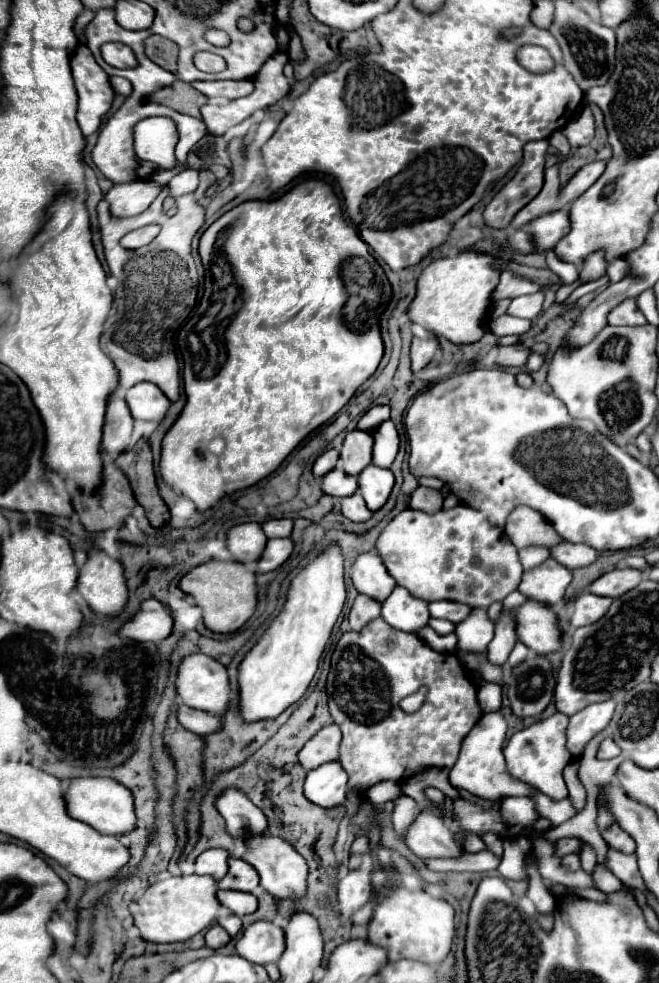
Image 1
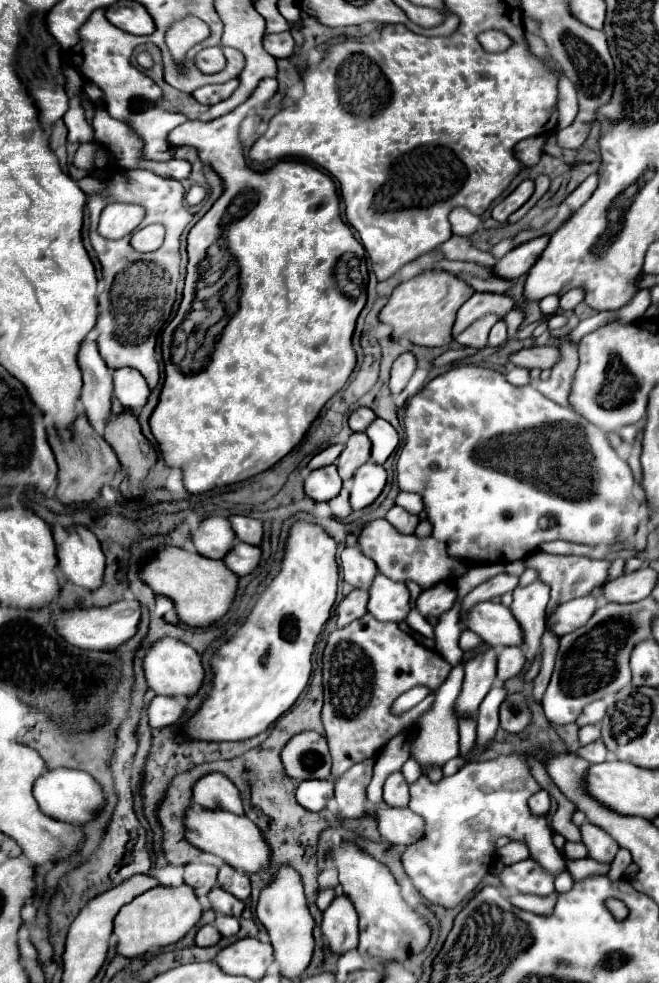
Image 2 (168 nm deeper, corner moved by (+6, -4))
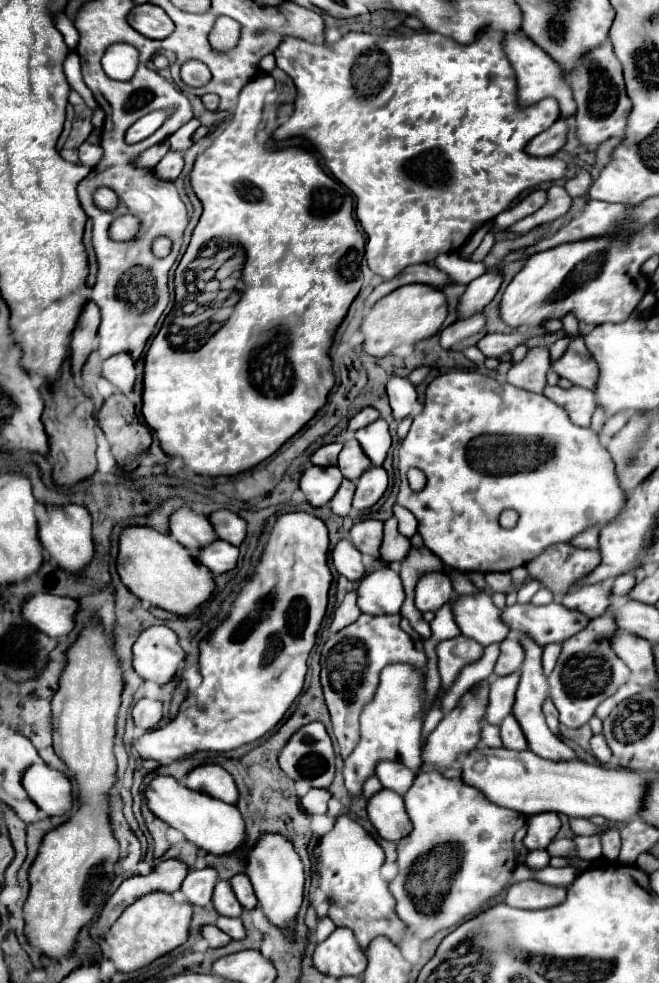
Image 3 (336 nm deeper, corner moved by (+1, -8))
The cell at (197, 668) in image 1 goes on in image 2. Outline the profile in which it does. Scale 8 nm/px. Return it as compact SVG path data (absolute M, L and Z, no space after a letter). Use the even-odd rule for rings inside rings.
M170 636L158 638L146 648L146 654L142 658L142 668L144 668L148 686L156 694L164 694L164 696L186 696L188 698L198 692L204 680L204 668L202 668L198 652L190 648L188 644L184 644L182 640L176 640Z

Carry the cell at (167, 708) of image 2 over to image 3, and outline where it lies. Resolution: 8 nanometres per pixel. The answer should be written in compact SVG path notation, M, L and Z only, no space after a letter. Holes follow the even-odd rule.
M143 698L135 704L133 708L133 720L135 720L135 726L141 728L141 730L151 730L155 728L163 718L163 704L159 700L149 700L149 698Z

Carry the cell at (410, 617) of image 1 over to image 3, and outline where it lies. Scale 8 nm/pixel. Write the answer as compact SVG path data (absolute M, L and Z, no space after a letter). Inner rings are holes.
M377 568L367 574L357 588L357 604L365 614L383 616L383 614L399 614L405 602L405 592L401 586L401 578L391 568Z

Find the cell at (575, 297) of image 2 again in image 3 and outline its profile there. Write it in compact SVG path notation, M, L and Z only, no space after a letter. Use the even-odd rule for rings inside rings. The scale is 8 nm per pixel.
M569 313L562 318L562 323L566 336L572 338L573 342L569 344L567 352L551 364L551 370L557 376L567 378L571 384L587 386L589 390L593 390L593 382L597 378L597 364L593 362L589 350L585 348L584 337L579 332L578 321L572 313Z

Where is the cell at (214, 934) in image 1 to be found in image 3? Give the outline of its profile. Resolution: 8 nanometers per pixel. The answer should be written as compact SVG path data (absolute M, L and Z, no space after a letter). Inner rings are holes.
M203 926L201 932L203 932L203 938L207 940L209 948L221 948L231 942L231 938L225 932L221 932L217 926Z

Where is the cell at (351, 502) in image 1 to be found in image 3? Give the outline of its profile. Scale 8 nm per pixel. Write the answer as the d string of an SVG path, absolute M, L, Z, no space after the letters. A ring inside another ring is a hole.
M343 480L341 488L339 488L339 490L337 490L337 494L333 496L333 500L329 502L331 510L333 510L337 516L347 516L347 514L349 514L349 510L351 510L353 494L355 494L355 484L353 484L353 482Z

